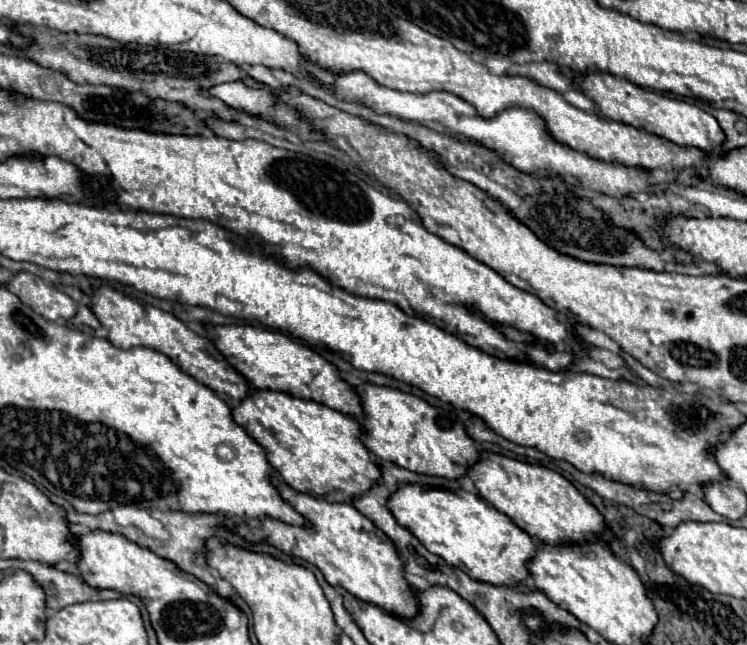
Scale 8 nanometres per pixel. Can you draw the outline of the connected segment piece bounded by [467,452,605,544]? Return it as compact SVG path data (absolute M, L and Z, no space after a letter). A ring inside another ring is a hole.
M489 452L487 458L481 458L475 466L471 466L467 474L469 478L475 480L481 498L493 504L499 512L507 514L529 536L545 540L545 544L565 544L565 540L591 540L591 538L601 540L601 536L597 536L597 532L601 532L601 524L605 524L605 520L601 520L601 512L597 512L597 508L593 508L593 504L589 504L583 498L583 494L555 470Z

